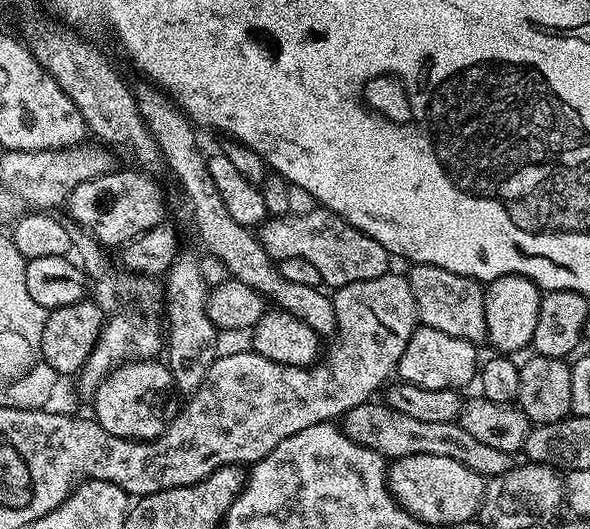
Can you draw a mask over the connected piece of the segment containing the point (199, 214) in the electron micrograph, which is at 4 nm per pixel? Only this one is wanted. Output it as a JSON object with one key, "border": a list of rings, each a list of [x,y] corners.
{"border":[[[145,81],[146,83],[138,87],[138,102],[140,104],[140,116],[148,127],[153,139],[156,142],[157,150],[162,159],[166,159],[167,165],[174,173],[175,177],[180,181],[180,185],[190,201],[192,207],[192,215],[194,223],[198,231],[198,235],[206,247],[205,251],[210,257],[218,258],[222,261],[228,270],[229,276],[236,279],[244,285],[257,291],[265,300],[273,303],[279,310],[286,311],[299,320],[305,321],[317,335],[321,337],[331,336],[335,332],[336,317],[333,309],[332,300],[321,288],[308,285],[295,284],[294,281],[287,281],[283,277],[279,266],[275,260],[269,257],[259,238],[247,227],[241,225],[234,217],[231,217],[230,211],[226,208],[226,203],[222,200],[222,195],[218,193],[218,187],[214,183],[213,174],[210,173],[208,159],[203,155],[201,149],[196,146],[198,139],[194,129],[195,124],[188,118],[183,110],[173,101],[168,93],[159,86]]]}

